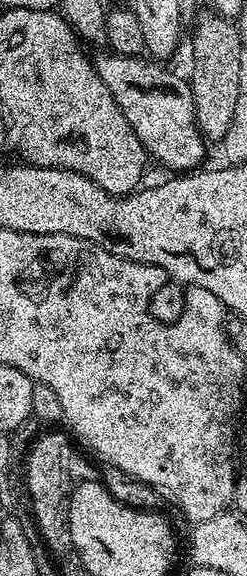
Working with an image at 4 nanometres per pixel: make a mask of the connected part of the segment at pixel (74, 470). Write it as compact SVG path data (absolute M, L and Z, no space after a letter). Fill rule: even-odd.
M42 433L27 451L29 463L25 466L25 482L29 485L29 502L33 505L33 518L37 521L38 532L41 533L38 534L40 541L44 542L54 555L65 554L73 550L69 527L69 501L77 483L90 477L89 466L85 463L86 455L78 449L68 433L44 434Z

